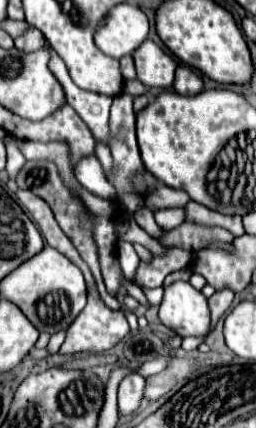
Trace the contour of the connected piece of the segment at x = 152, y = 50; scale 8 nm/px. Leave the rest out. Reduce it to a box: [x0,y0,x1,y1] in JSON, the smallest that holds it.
[133,39,179,89]

